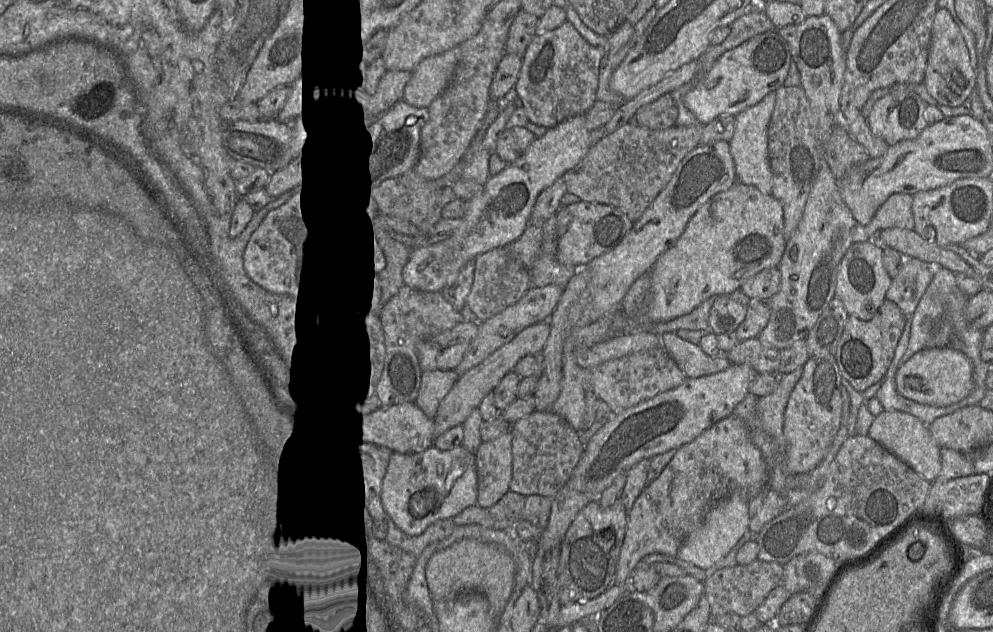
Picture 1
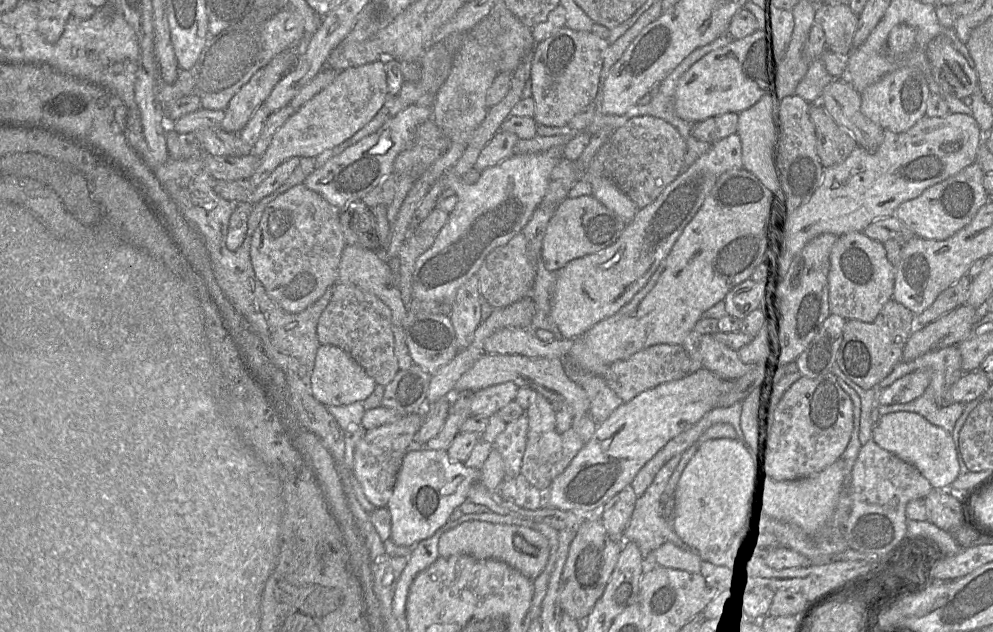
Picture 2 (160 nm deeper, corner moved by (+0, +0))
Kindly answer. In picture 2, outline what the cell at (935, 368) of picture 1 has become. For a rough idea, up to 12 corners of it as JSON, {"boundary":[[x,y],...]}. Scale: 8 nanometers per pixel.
{"boundary":[[927,370],[880,388],[878,405],[910,402],[931,381]]}

